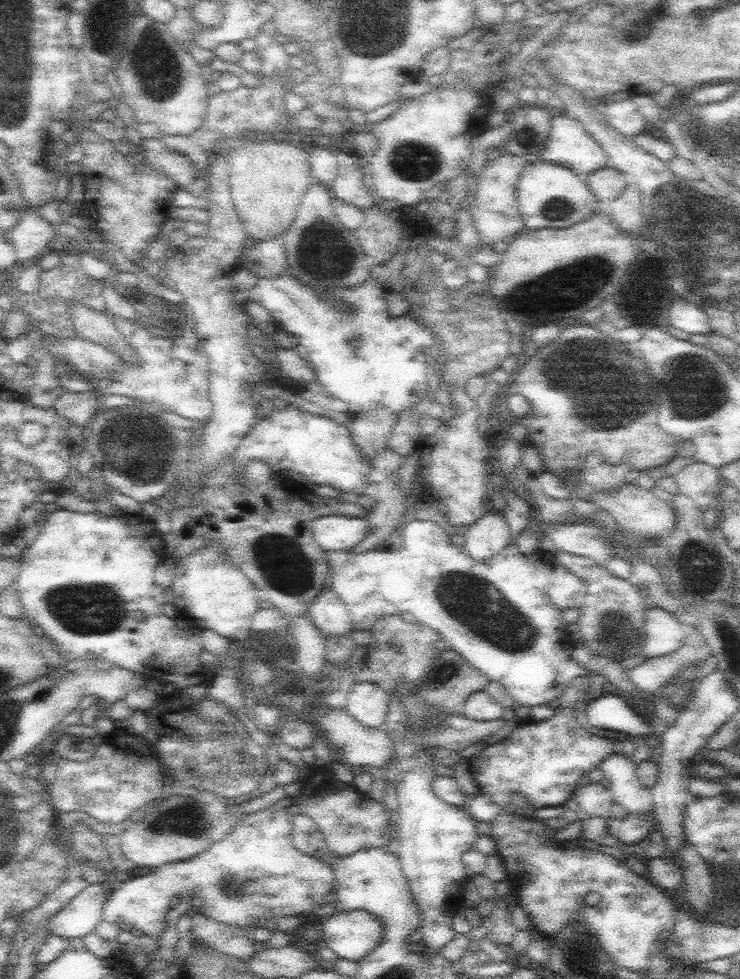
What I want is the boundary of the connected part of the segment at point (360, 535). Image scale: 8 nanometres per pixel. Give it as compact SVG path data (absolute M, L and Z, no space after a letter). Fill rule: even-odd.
M338 514L315 520L312 530L314 542L330 554L354 549L368 536L371 524L368 516L351 517Z

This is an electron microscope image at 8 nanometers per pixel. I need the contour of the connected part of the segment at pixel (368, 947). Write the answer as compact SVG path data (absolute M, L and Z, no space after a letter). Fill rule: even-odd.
M368 910L338 912L320 922L322 923L322 935L320 935L322 946L332 950L340 959L356 962L363 960L368 953L372 953L380 945L380 939L384 937L382 920Z

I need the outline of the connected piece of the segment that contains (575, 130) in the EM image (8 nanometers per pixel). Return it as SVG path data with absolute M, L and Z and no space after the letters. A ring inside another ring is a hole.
M556 112L552 119L550 134L541 152L540 160L550 161L556 164L566 164L566 168L573 170L581 176L584 182L597 170L606 167L608 162L607 152L602 145L584 128L584 125L566 112Z

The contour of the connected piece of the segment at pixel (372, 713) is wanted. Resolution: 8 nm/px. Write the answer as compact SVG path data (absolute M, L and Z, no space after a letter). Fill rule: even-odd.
M372 682L356 683L347 698L346 709L363 725L378 728L387 719L389 694Z

